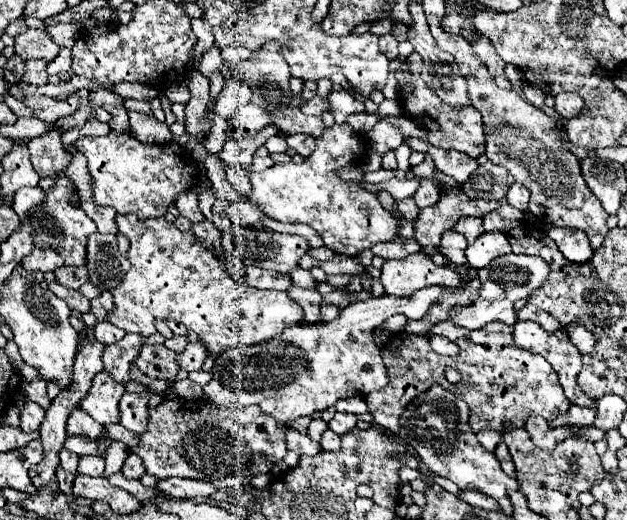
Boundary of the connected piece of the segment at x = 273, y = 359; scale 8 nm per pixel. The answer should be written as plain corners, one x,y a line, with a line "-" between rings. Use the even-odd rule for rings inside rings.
430,286
414,292
410,298
382,296
348,304
332,322
316,326
288,326
278,338
250,348
230,348
216,358
214,378
204,386
202,400
218,406
256,404
276,422
290,426
298,416
312,416
334,406
342,398
366,396
388,384
388,374
380,348
372,340
372,328
382,326
386,318
404,314
418,320
426,314
434,298
446,288

